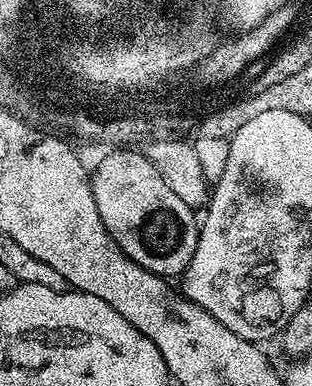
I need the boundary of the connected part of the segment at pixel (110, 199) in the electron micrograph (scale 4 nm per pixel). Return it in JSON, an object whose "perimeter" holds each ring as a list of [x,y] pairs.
{"perimeter":[[[119,147],[104,152],[107,154],[96,163],[95,169],[93,165],[91,186],[101,223],[105,223],[121,251],[150,273],[164,279],[186,274],[199,238],[196,210],[165,187],[165,179],[161,179],[157,167],[153,167],[144,152],[134,151],[131,147]]]}

